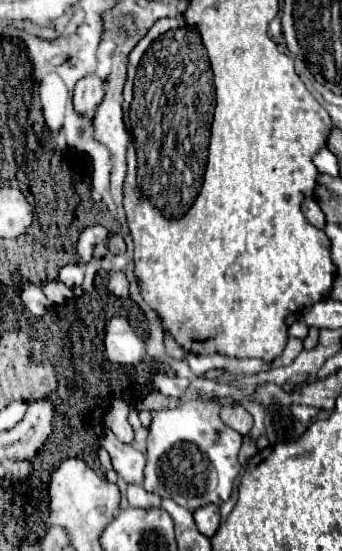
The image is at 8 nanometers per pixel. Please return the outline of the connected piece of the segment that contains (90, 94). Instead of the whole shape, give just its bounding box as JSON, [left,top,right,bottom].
[74,75,104,115]

